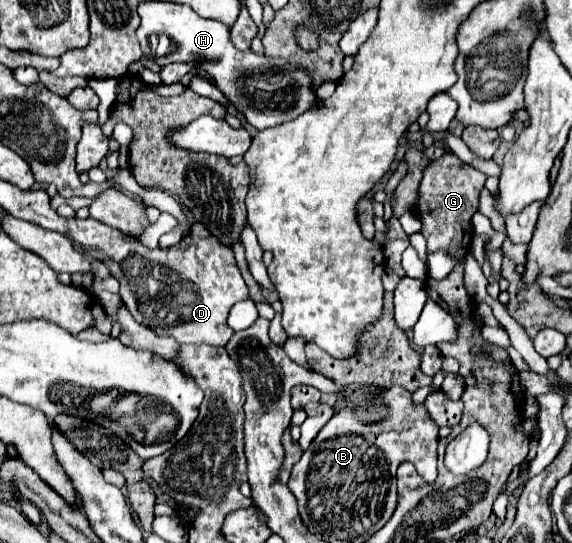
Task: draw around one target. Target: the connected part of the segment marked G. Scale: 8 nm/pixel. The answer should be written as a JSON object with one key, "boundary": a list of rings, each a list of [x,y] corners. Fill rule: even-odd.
{"boundary":[[[443,155],[431,161],[419,183],[419,199],[415,203],[415,217],[423,223],[421,233],[427,239],[427,251],[445,249],[453,259],[465,257],[467,245],[471,245],[471,215],[477,211],[479,205],[479,191],[485,185],[487,175],[477,171],[471,165],[461,163],[455,155]]]}

